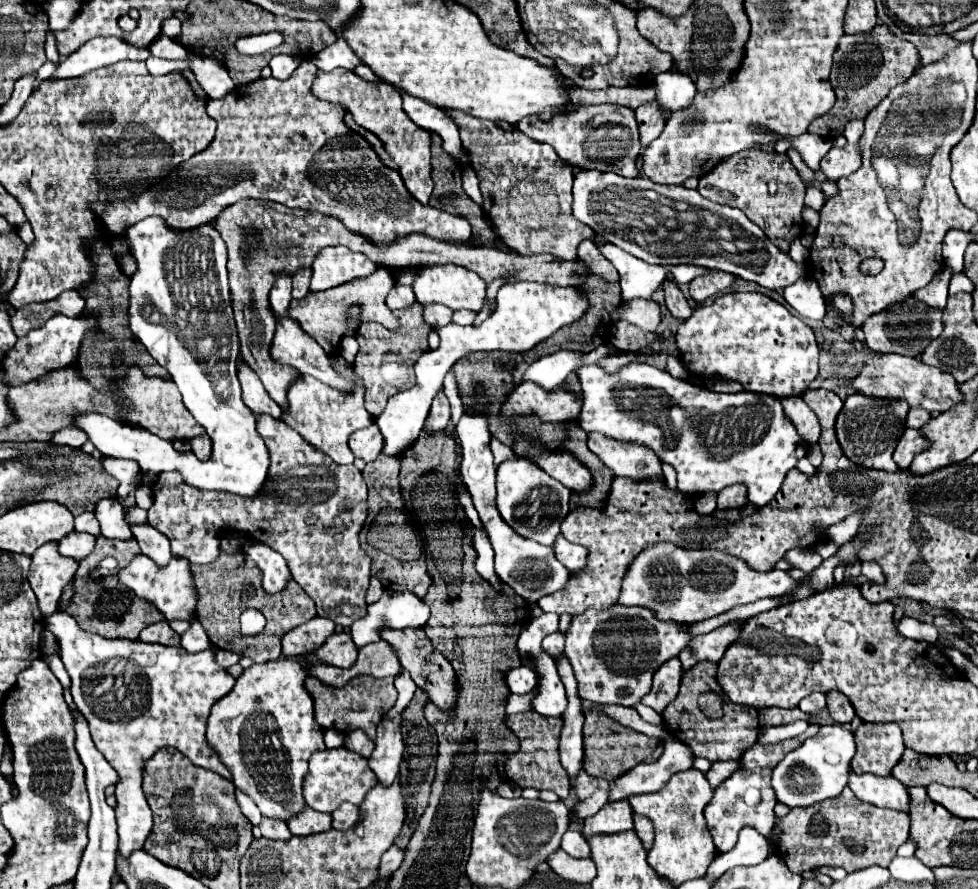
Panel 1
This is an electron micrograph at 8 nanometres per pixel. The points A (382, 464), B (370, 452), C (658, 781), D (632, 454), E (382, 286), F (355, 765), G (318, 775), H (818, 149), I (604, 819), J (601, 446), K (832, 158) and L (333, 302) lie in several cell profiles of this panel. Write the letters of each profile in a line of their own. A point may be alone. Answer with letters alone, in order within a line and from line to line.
A
B
C
D J
E L
F G
H
I
K

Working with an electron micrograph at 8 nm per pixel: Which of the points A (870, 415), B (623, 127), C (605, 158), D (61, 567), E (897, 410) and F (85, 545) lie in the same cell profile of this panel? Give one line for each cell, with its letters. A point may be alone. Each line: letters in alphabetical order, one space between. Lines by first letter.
A E
B C
D
F

